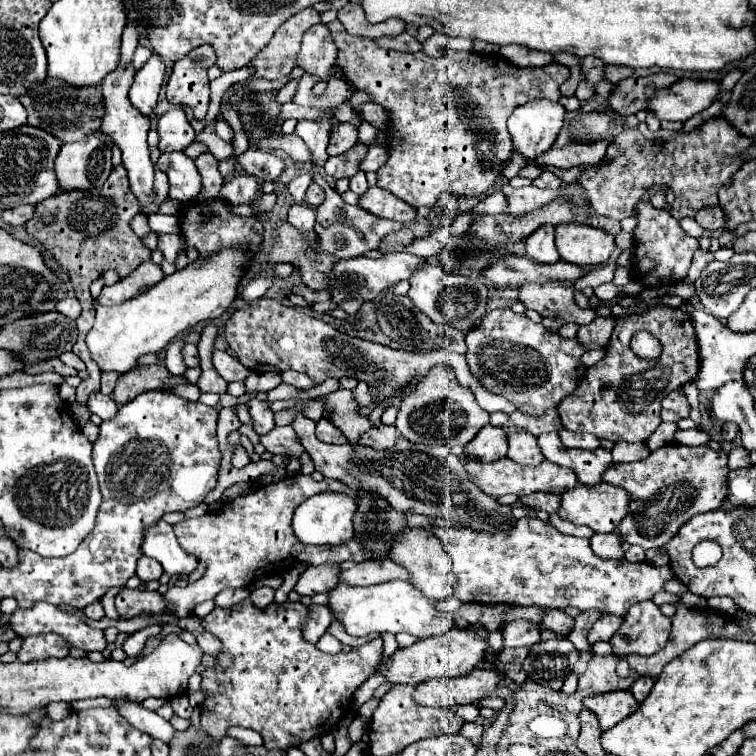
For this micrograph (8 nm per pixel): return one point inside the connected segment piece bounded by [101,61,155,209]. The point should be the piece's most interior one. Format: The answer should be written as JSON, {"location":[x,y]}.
{"location":[127,126]}

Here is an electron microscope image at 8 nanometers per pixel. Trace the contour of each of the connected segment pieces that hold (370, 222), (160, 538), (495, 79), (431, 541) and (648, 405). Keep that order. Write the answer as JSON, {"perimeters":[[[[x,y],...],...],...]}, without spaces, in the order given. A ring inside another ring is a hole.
{"perimeters":[[[[315,175],[314,182],[320,185],[325,191],[325,201],[317,207],[317,221],[315,221],[315,233],[319,237],[319,247],[325,253],[331,253],[339,259],[351,259],[351,257],[359,257],[369,249],[377,249],[379,241],[395,231],[401,229],[401,223],[393,223],[393,221],[385,221],[381,217],[371,215],[369,211],[361,209],[361,207],[353,207],[347,205],[345,201],[341,201],[339,193],[327,184],[323,177]]],[[[159,521],[145,529],[141,551],[143,555],[157,559],[163,565],[163,571],[167,571],[169,575],[189,575],[197,567],[197,559],[189,557],[181,549],[173,527],[165,521]]],[[[337,19],[331,21],[327,29],[339,49],[337,65],[343,69],[345,79],[357,91],[369,93],[373,103],[383,105],[391,115],[393,137],[389,137],[389,161],[377,171],[377,185],[391,191],[415,209],[437,203],[443,191],[457,191],[463,195],[485,193],[501,177],[503,161],[511,157],[509,133],[505,129],[509,113],[533,99],[559,101],[559,87],[569,77],[569,69],[555,61],[543,67],[521,69],[501,57],[483,57],[473,51],[449,51],[445,57],[433,59],[423,51],[405,55],[381,49],[371,39],[349,35]]],[[[423,527],[417,529],[403,529],[401,537],[397,537],[389,549],[389,557],[393,561],[397,561],[399,565],[403,565],[409,573],[411,573],[411,583],[431,601],[437,599],[447,599],[453,593],[453,585],[457,583],[453,577],[453,569],[451,569],[451,561],[449,555],[445,553],[445,549],[441,549],[441,541],[437,541],[437,537],[433,533],[429,533]]],[[[661,305],[641,317],[617,321],[613,337],[605,349],[605,357],[585,371],[581,385],[577,385],[571,397],[565,397],[565,401],[557,405],[557,411],[563,427],[569,431],[591,433],[597,439],[609,439],[613,443],[647,441],[661,423],[659,411],[663,395],[679,389],[687,381],[693,381],[697,371],[699,351],[691,317],[679,309]],[[635,331],[649,331],[661,339],[663,353],[659,359],[639,359],[631,351],[629,341]]]]}

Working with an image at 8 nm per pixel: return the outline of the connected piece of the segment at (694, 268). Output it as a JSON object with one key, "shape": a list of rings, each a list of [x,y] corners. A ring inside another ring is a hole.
{"shape":[[[699,249],[699,251],[695,253],[695,257],[693,257],[693,265],[691,265],[691,269],[689,269],[685,281],[687,283],[693,283],[693,281],[701,275],[701,271],[703,271],[711,261],[713,261],[713,253]]]}

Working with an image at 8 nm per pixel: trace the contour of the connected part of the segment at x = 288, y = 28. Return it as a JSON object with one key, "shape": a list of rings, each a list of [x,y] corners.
{"shape":[[[307,7],[285,21],[285,25],[275,31],[273,41],[261,49],[261,53],[251,63],[257,77],[271,81],[289,75],[293,67],[297,67],[297,53],[301,49],[303,33],[317,23],[321,23],[321,15],[313,7]]]}

